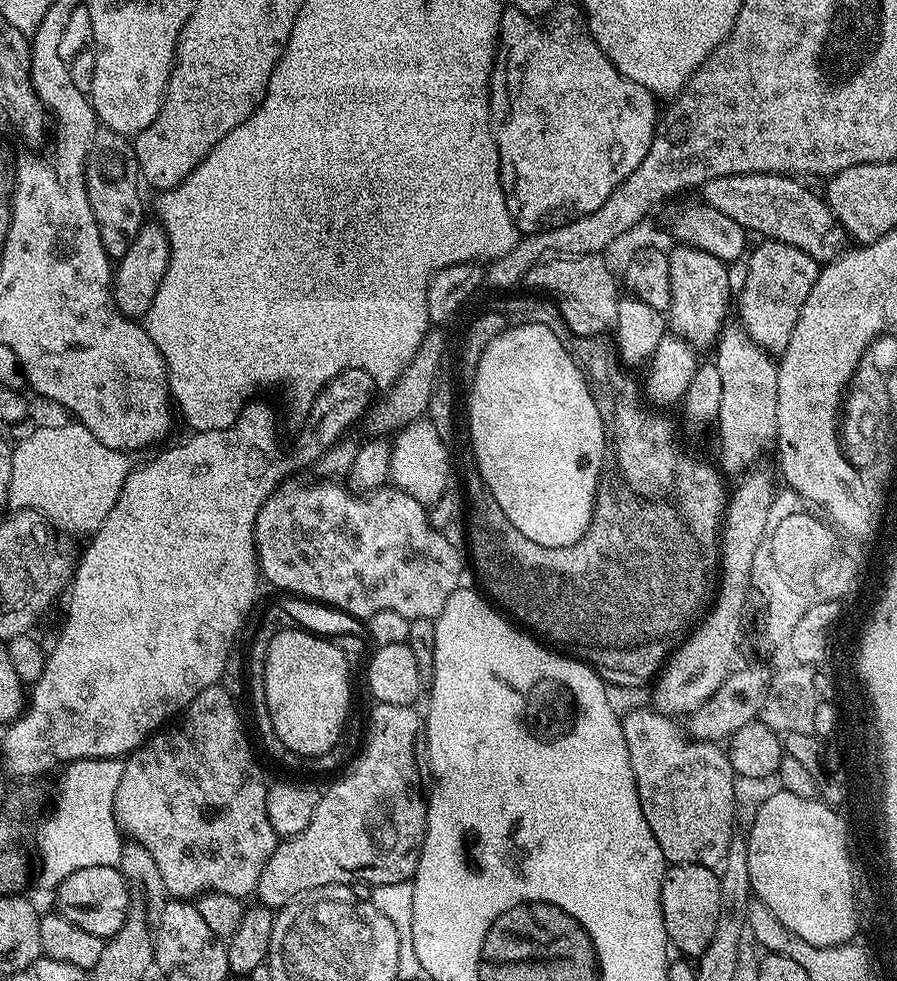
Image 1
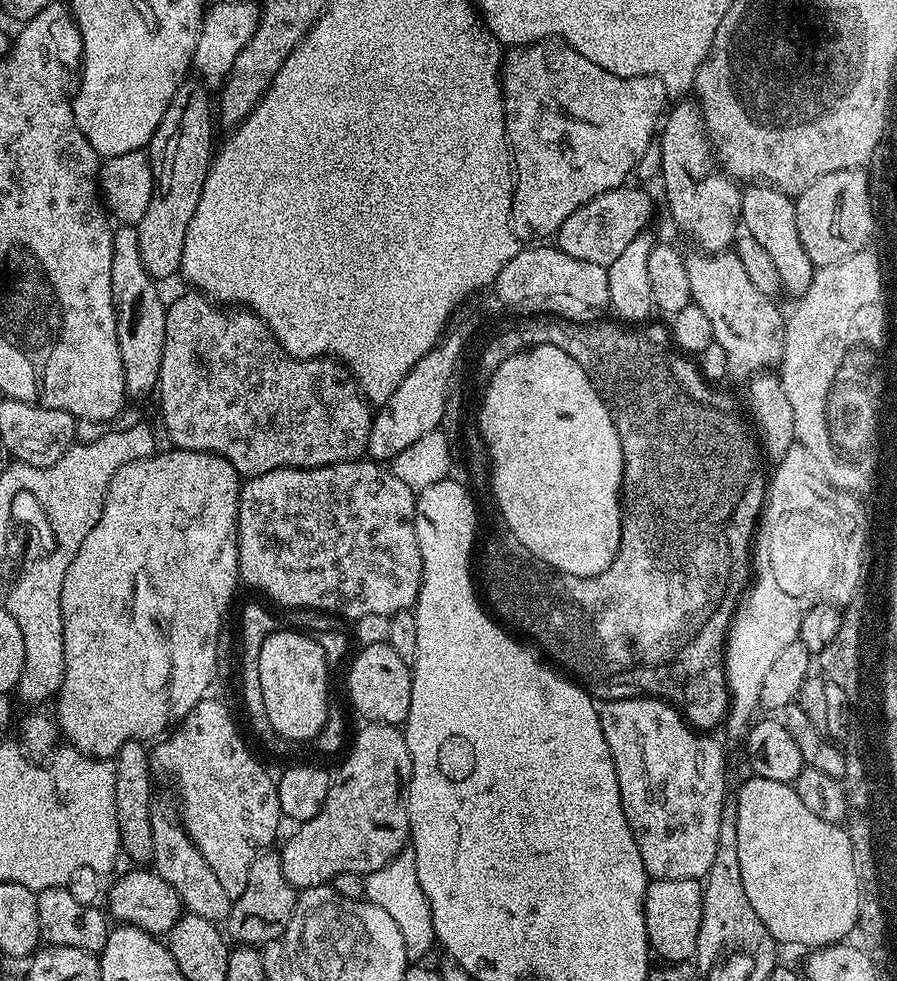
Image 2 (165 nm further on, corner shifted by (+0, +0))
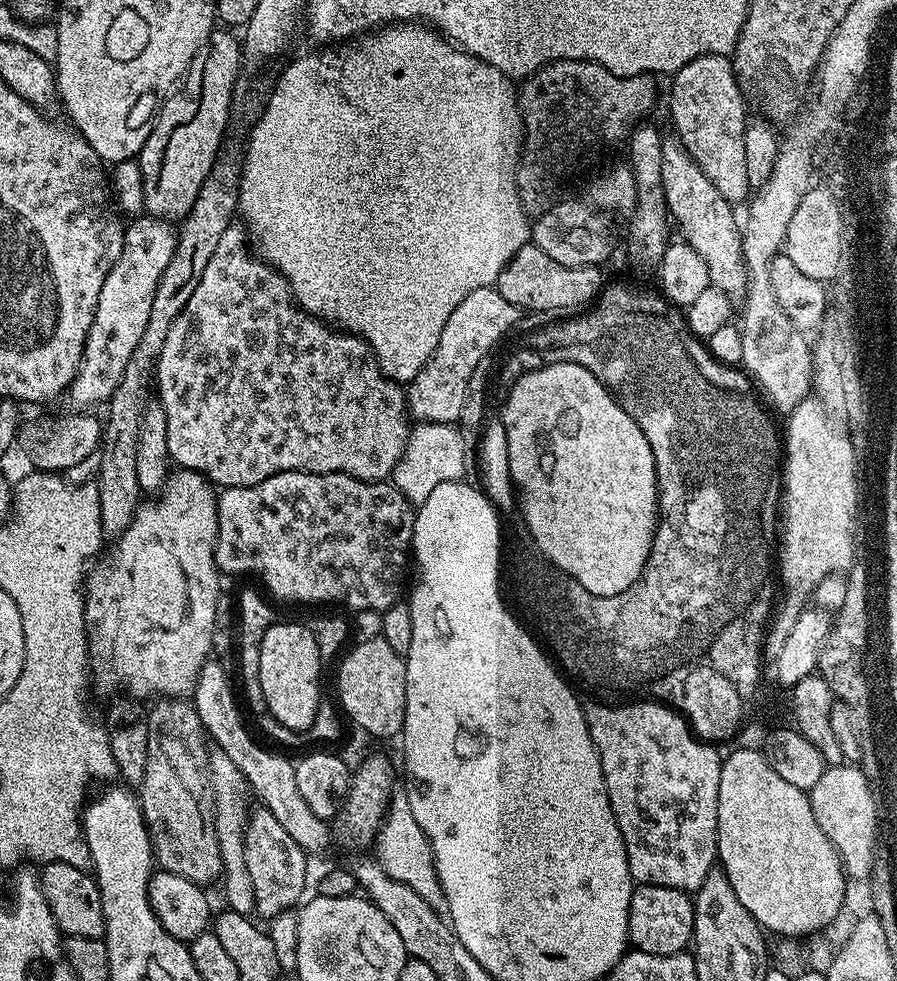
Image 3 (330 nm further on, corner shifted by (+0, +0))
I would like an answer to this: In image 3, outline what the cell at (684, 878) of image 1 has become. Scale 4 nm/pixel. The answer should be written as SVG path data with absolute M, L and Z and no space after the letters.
M641 884L633 887L628 915L628 939L637 952L673 956L693 943L695 906L693 897L670 886Z

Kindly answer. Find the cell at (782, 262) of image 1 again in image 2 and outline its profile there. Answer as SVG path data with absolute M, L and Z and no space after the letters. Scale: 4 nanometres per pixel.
M753 183L743 189L740 197L740 219L743 231L758 238L766 254L774 258L774 267L778 269L781 289L785 293L788 291L792 298L806 294L812 281L814 265L810 254L806 254L806 246L802 246L802 238L798 236L795 199L776 188L769 188L766 184Z

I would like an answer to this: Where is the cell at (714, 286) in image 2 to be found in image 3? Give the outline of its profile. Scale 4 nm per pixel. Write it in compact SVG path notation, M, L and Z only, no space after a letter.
M675 134L662 139L662 190L671 219L680 227L683 243L702 254L708 267L709 285L733 298L743 297L748 290L748 267L744 261L744 241L738 231L733 205L714 187L714 182L702 174L702 168L682 146Z

